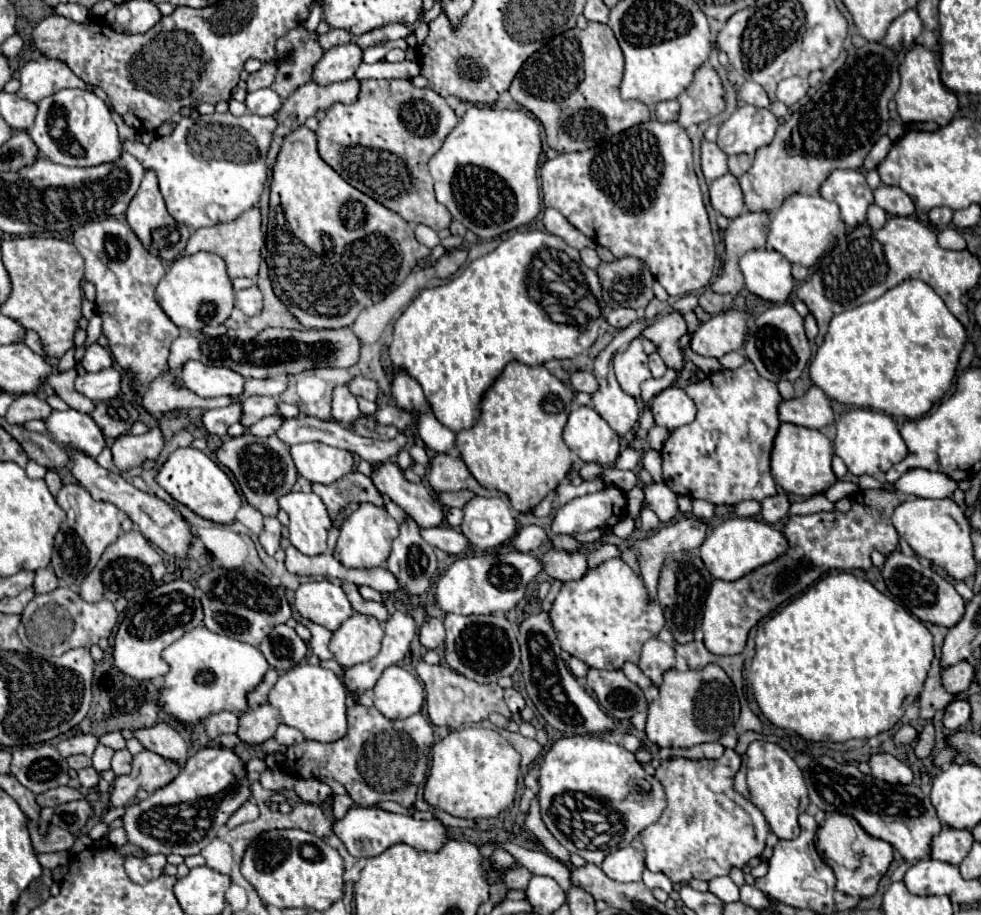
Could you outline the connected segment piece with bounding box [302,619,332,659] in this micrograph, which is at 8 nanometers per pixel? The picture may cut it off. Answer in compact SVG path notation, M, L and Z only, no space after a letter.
M302 621L308 629L310 629L310 633L312 633L312 639L310 639L310 645L312 645L312 653L316 655L316 657L320 657L320 659L330 659L332 657L332 653L330 653L330 649L328 649L328 643L330 643L330 637L332 637L332 631L328 631L328 629L324 629L322 625L316 625L316 623L312 623L312 621Z

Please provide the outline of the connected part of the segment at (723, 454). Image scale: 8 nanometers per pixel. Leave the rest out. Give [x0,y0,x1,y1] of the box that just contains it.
[662,359,782,505]

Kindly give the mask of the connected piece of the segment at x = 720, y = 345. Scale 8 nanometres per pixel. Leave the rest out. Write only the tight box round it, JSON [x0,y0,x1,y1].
[690,309,750,359]

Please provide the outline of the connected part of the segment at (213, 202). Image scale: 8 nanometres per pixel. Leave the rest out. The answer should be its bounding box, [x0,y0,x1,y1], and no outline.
[122,111,278,229]

